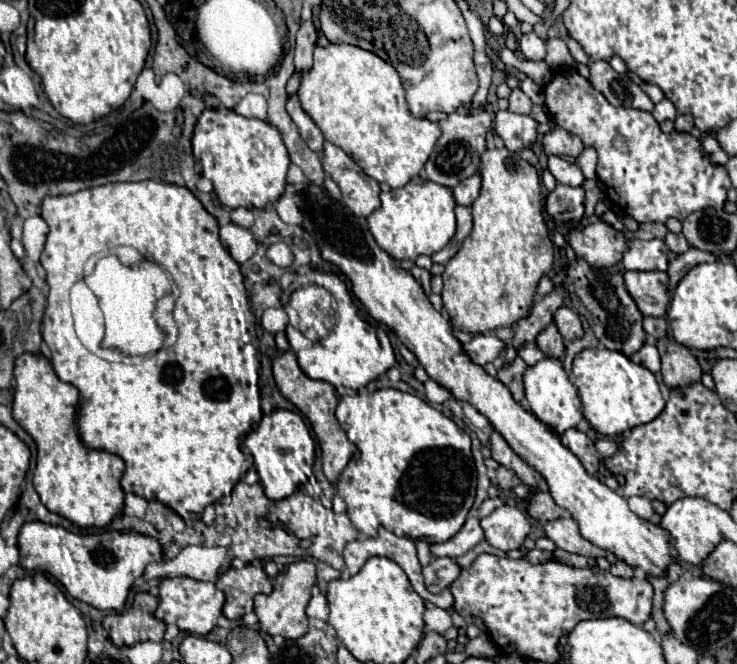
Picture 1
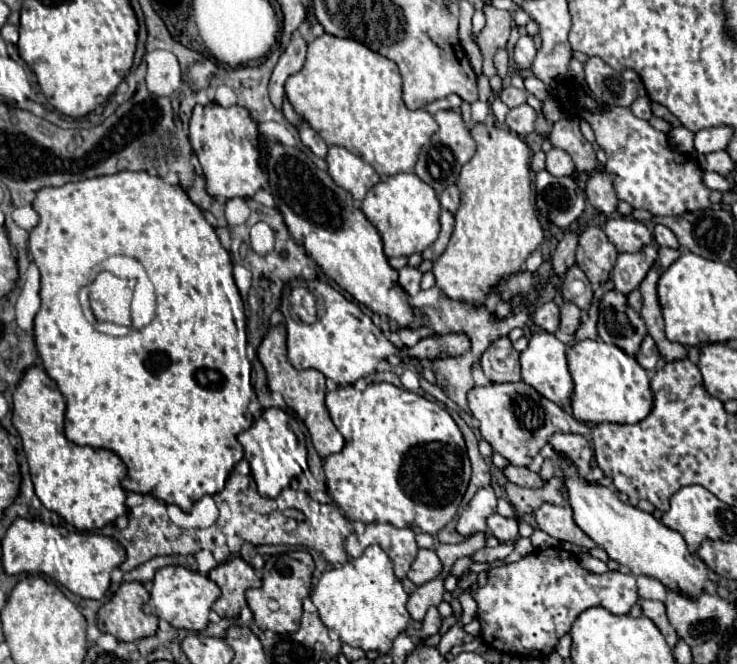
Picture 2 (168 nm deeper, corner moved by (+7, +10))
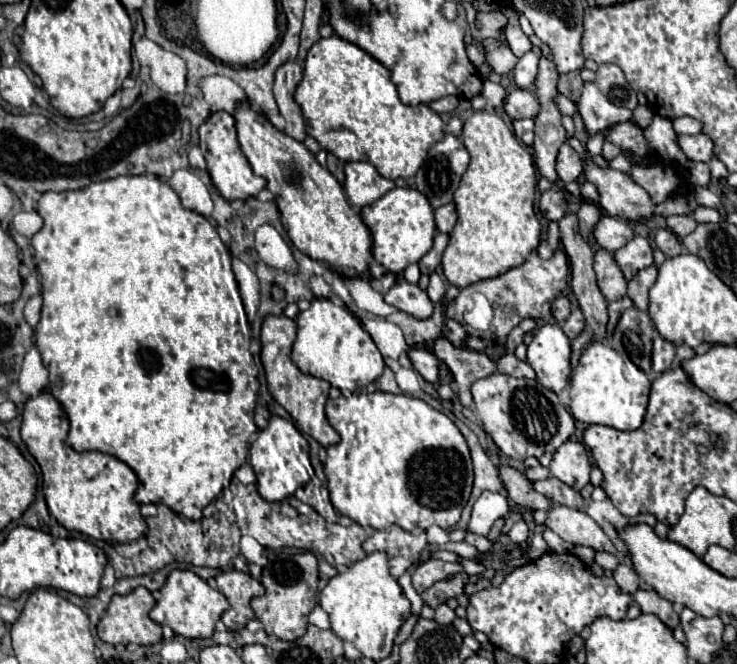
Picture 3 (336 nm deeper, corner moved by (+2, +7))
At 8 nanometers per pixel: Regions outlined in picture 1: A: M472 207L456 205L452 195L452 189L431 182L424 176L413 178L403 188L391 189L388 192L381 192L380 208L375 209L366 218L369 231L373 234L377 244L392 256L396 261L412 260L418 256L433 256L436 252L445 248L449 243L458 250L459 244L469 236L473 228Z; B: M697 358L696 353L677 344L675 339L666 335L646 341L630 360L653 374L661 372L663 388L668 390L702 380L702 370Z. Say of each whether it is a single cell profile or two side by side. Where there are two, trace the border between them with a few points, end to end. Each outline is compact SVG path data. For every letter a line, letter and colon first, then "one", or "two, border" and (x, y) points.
A: two, border (456, 205), (454, 208), (455, 230), (449, 240), (450, 242)
B: two, border (655, 340), (655, 346), (661, 361), (660, 371)

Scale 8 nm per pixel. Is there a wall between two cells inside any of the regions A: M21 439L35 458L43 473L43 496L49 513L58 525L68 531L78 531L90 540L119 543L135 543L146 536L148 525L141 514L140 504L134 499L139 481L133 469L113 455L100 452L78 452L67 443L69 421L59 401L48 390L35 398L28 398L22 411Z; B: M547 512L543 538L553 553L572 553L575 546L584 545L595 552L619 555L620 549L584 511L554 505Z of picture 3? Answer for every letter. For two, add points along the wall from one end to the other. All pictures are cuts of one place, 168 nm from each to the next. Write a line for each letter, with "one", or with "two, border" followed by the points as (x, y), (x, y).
A: one
B: two, border (547, 528), (561, 538), (574, 546)

